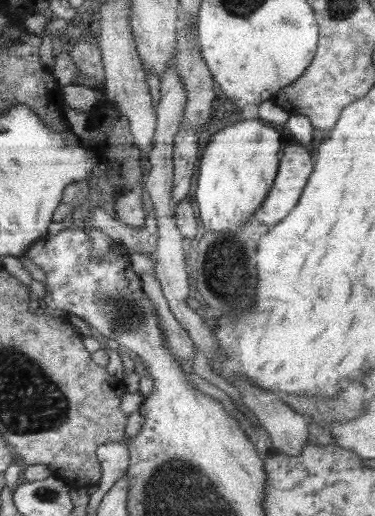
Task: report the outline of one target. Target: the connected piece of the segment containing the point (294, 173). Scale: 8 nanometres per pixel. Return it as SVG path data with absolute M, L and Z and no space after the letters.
M288 145L279 157L274 185L254 213L254 219L269 227L282 221L298 203L306 179L312 174L312 162L304 146Z

